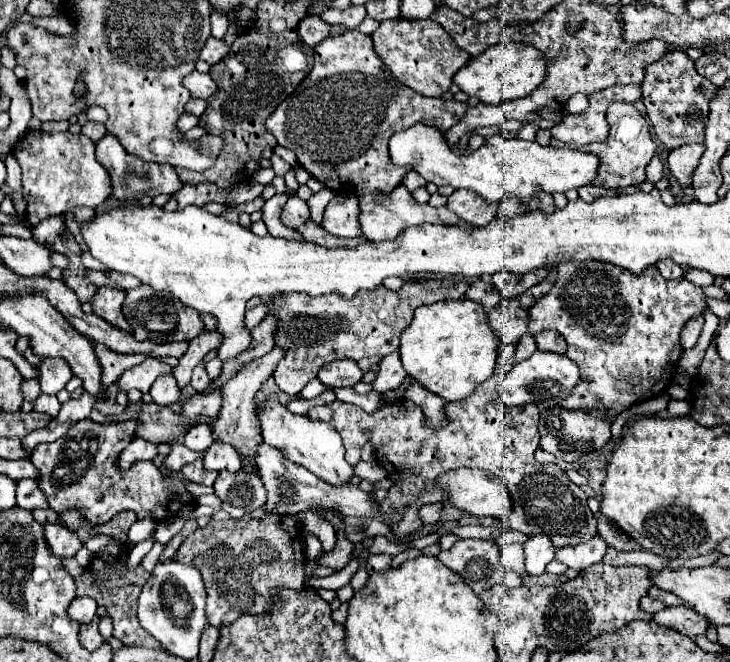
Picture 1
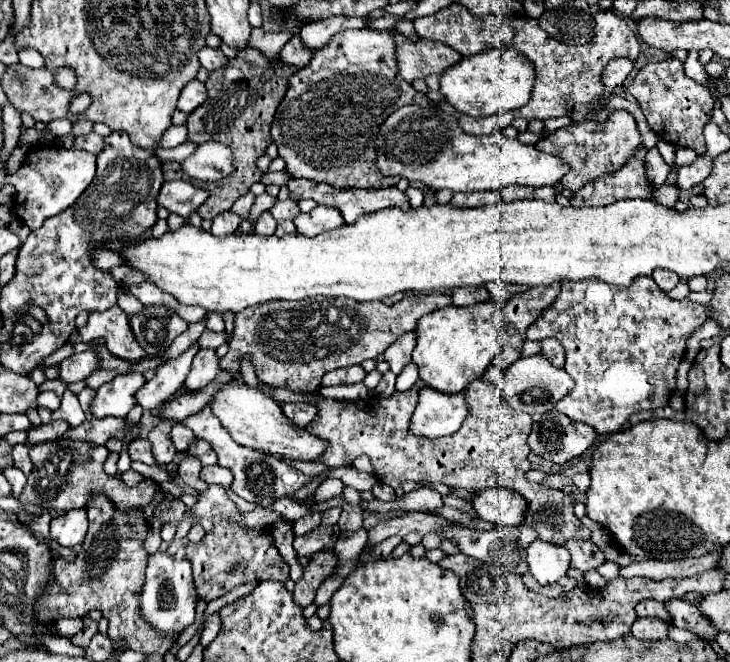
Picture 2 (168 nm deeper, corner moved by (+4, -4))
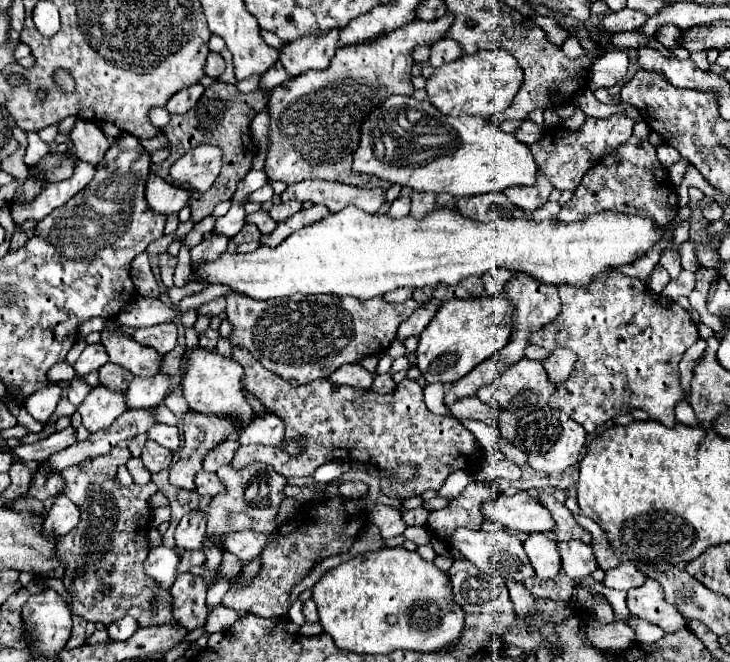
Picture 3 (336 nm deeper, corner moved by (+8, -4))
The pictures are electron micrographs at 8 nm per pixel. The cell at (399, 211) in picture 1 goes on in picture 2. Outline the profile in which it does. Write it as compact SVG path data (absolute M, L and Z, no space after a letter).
M290 180L288 182L288 188L290 188L290 198L292 200L300 200L300 198L314 198L318 204L322 206L334 206L342 212L346 224L354 224L358 216L362 214L370 214L370 212L376 212L376 210L384 210L384 208L402 208L402 210L408 210L410 204L408 204L408 198L404 192L400 192L396 186L390 186L390 188L382 188L382 190L360 190L360 188L334 188L334 186L328 186L328 184L316 184L314 180Z

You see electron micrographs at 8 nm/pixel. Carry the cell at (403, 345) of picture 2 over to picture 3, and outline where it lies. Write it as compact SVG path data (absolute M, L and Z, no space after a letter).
M436 298L428 300L426 306L420 306L410 318L406 318L406 322L402 322L402 326L398 328L398 336L396 338L404 342L408 336L420 334L426 328L426 324L432 320L432 316L436 314L438 308L440 308L440 302Z

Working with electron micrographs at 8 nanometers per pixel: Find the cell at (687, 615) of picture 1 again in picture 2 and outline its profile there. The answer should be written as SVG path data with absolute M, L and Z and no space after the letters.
M638 618L630 630L640 640L664 640L668 638L668 630L672 622L662 622L658 618Z

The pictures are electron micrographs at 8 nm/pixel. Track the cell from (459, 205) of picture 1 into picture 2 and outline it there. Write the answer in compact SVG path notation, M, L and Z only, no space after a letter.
M470 192L470 194L454 194L450 206L458 208L478 208L478 206L492 206L500 202L500 192Z

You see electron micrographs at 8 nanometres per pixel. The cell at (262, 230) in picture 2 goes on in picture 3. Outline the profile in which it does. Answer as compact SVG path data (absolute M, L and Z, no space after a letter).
M244 224L244 228L232 238L232 242L238 246L242 242L258 242L260 240L260 232L254 224Z

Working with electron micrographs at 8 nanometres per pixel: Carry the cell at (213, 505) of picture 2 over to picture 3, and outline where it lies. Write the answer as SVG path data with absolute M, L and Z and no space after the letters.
M190 512L176 526L174 532L176 546L180 550L202 550L204 534L206 534L206 518L200 512Z

